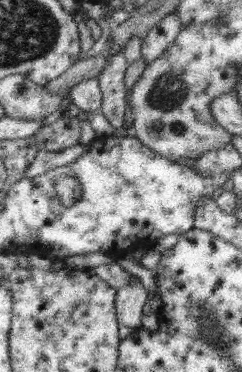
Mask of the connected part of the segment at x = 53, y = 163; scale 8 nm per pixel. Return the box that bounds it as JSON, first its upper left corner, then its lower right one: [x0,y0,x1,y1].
[23,143,85,178]

